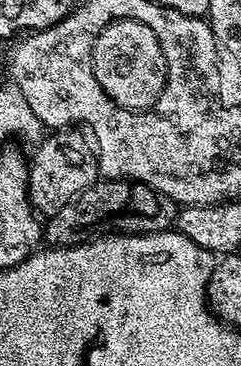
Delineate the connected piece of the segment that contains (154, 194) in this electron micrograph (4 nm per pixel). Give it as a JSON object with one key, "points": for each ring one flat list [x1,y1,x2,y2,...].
{"points":[[127,178,97,180,70,204,62,204,43,223,42,238,49,247,76,246,86,242,97,232,121,234,157,234,176,225,178,203,170,196,150,188,144,182,130,182]]}

